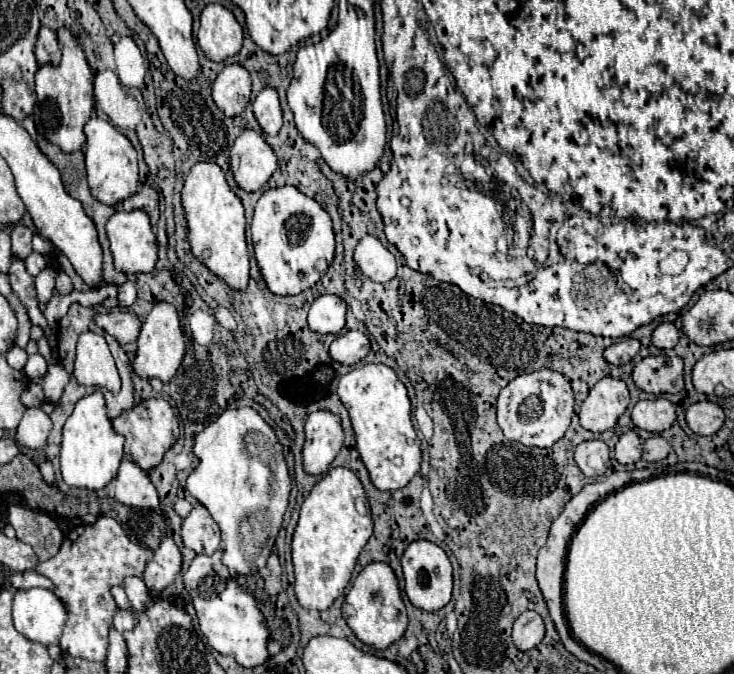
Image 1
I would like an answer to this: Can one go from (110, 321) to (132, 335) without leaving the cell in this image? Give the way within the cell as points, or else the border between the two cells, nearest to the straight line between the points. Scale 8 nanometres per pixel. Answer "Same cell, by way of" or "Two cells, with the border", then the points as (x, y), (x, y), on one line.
Same cell, by way of (110, 322)

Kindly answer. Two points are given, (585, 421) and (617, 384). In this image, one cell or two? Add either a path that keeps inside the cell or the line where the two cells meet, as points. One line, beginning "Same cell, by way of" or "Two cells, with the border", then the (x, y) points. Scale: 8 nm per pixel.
Same cell, by way of (592, 414)

